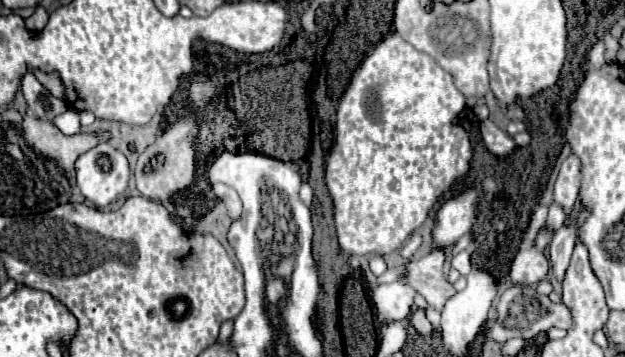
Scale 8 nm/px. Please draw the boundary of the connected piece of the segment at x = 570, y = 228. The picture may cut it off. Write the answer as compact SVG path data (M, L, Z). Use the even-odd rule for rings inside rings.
M578 204L576 212L574 212L574 218L570 220L570 224L562 226L556 234L554 234L554 240L548 248L548 254L550 254L550 264L552 264L552 270L556 274L558 280L562 280L562 274L566 272L566 266L570 262L570 254L572 254L572 248L578 240L578 230L580 226L586 222L586 218L590 216L590 208L586 204Z

